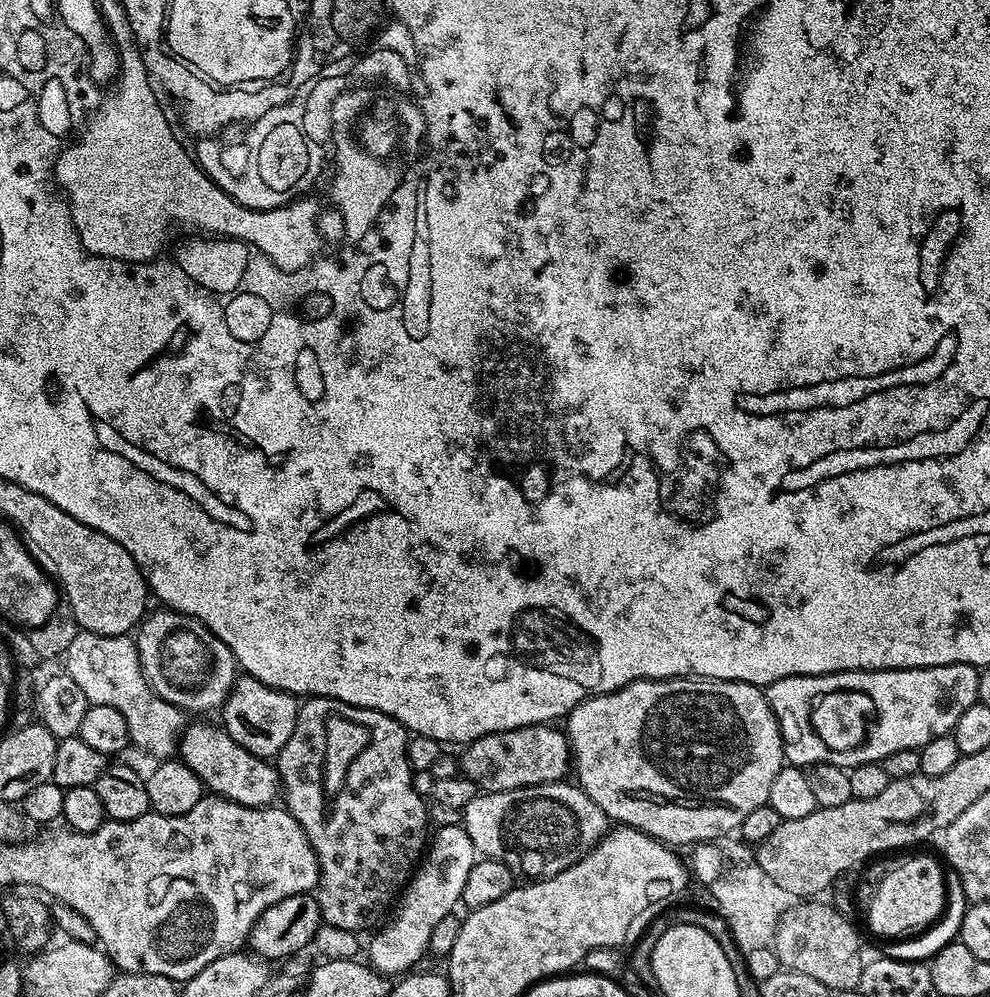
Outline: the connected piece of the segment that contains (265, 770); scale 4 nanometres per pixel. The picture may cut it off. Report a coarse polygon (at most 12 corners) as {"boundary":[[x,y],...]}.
{"boundary":[[189,723],[178,756],[209,793],[275,805],[280,773],[223,727]]}

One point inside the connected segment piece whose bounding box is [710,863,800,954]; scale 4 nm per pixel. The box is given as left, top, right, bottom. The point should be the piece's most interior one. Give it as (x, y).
(751, 903)

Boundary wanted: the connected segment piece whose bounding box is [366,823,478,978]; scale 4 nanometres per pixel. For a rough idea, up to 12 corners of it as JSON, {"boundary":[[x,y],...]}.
{"boundary":[[459,823],[431,833],[367,963],[415,969],[477,859]]}

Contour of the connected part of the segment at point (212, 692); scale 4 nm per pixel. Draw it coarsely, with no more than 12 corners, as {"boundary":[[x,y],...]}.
{"boundary":[[169,608],[136,632],[152,691],[185,712],[219,709],[232,651]]}

